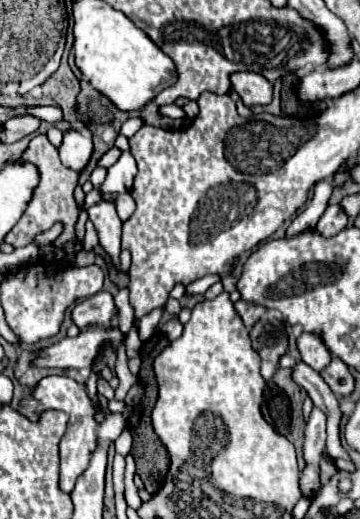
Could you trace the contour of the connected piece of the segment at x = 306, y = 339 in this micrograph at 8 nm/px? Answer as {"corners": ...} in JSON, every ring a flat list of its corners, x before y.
{"corners":[[303,332,297,340,297,348,299,348,301,360,317,372,321,372,331,362,331,352,325,346,323,338,319,338,319,334]]}

